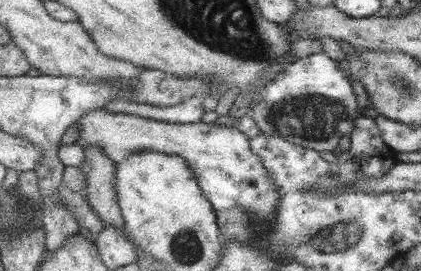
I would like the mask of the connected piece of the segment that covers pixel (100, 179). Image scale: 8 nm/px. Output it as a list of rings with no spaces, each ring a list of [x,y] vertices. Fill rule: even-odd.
[[[99,146],[83,149],[84,162],[78,166],[84,174],[88,202],[106,227],[114,225],[125,233],[125,218],[119,209],[119,193],[115,188],[116,163]]]

